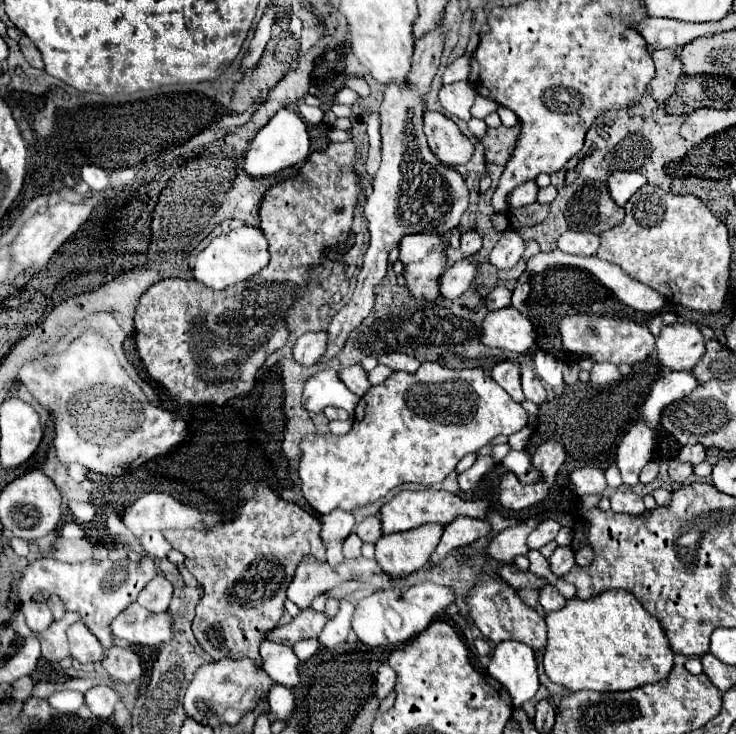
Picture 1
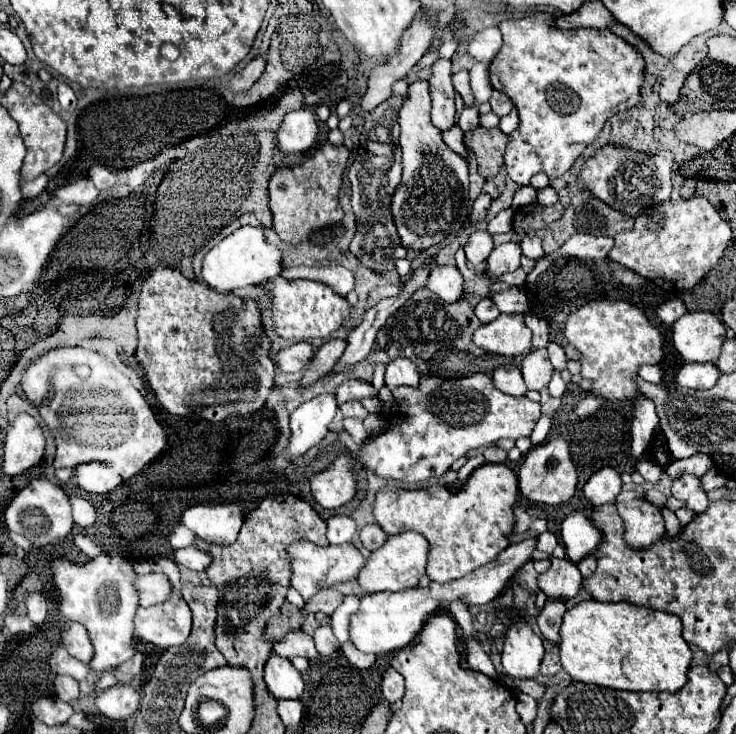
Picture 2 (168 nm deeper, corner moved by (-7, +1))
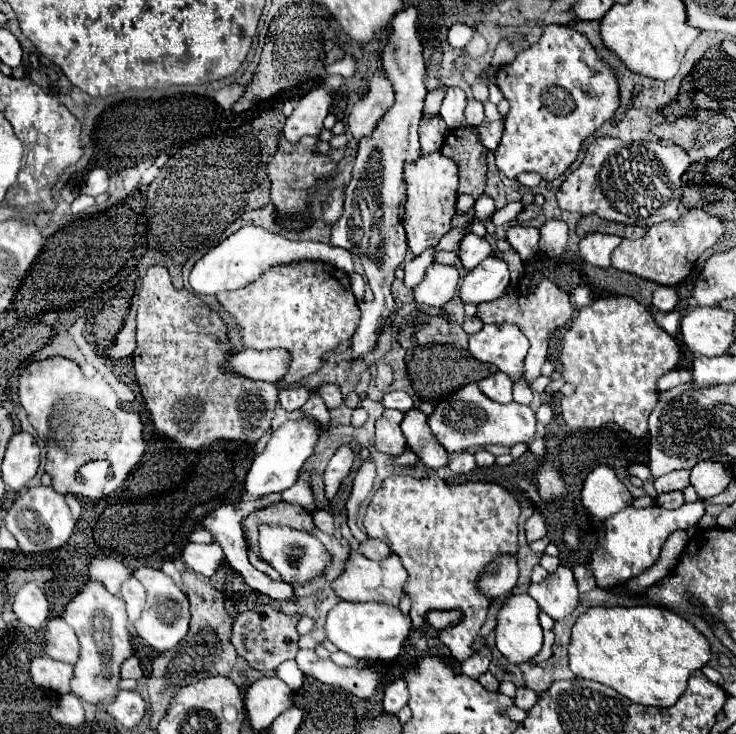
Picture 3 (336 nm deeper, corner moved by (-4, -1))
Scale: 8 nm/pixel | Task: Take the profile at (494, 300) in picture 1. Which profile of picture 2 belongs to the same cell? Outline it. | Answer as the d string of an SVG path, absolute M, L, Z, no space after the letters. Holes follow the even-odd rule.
M483 298L483 300L475 306L475 316L479 318L481 324L487 324L487 322L491 322L491 320L495 320L495 318L499 316L499 310L497 310L497 306L495 306L489 298Z

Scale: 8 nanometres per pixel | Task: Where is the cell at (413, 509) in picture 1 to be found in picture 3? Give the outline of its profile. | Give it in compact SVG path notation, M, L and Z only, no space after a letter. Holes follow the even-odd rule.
M390 476L384 480L382 488L376 490L372 502L368 504L364 516L366 534L384 540L392 548L392 552L402 556L402 564L410 574L406 584L406 594L412 598L410 616L414 620L414 626L424 626L426 624L424 618L430 610L462 612L456 624L440 632L440 640L452 650L452 656L458 662L464 662L474 654L472 642L480 626L484 624L488 612L488 602L484 600L484 596L478 594L476 580L480 578L482 568L498 554L516 554L518 516L520 516L520 506L516 498L496 482L476 480L452 486L438 476L430 476L426 480L416 480L412 476Z

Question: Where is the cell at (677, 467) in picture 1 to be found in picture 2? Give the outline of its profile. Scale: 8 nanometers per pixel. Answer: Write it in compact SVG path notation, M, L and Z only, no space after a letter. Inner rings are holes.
M681 476L673 482L671 486L671 494L677 498L677 500L683 500L687 504L687 508L695 510L697 514L707 510L709 506L709 500L707 500L707 494L701 490L699 486L699 478L695 476Z

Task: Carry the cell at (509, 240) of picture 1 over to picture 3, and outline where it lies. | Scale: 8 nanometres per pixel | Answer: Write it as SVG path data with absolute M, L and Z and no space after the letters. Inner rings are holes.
M490 254L484 262L480 262L474 270L468 272L460 286L460 298L464 304L482 304L496 300L504 294L508 286L510 274L506 260Z

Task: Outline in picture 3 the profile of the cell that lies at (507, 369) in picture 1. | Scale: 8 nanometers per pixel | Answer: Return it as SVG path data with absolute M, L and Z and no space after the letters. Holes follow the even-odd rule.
M496 372L496 374L480 380L478 386L494 402L500 402L500 404L512 402L512 380L504 372Z

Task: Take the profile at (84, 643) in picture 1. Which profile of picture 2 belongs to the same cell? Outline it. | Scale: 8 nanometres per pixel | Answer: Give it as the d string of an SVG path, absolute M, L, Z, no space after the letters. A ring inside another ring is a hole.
M69 622L63 630L61 630L61 642L67 648L67 652L71 656L75 656L77 660L81 660L83 664L89 664L93 658L93 646L91 640L87 636L87 630L83 628L83 624L79 622Z

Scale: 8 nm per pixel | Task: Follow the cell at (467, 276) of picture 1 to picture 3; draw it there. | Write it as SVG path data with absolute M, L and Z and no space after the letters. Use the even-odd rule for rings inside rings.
M430 264L424 280L414 288L414 300L424 306L442 308L458 294L458 270L448 264Z

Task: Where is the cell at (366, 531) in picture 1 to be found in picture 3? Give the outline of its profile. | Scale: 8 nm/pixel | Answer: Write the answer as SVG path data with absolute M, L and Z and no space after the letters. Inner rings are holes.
M366 538L362 544L360 544L360 554L370 558L370 560L380 560L384 556L390 554L390 548L388 544L384 544L382 540L376 540L376 538Z

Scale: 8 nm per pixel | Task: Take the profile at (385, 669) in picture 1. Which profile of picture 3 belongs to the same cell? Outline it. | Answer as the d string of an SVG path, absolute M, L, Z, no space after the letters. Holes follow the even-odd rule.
M396 678L394 682L390 682L386 688L384 688L384 698L382 698L382 704L384 704L384 710L390 712L390 714L398 714L398 710L402 706L406 706L408 702L408 688L404 684L404 680Z

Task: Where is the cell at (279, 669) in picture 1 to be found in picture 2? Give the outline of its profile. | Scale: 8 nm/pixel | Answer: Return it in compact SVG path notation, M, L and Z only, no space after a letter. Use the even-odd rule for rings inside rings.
M275 654L265 664L263 680L275 700L295 700L303 692L301 674L291 666L287 658Z

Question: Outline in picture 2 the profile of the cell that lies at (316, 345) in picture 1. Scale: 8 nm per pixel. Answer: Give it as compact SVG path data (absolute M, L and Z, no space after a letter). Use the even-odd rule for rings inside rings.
M297 342L287 346L285 350L279 350L273 360L277 362L281 372L301 372L313 356L313 348L307 342Z

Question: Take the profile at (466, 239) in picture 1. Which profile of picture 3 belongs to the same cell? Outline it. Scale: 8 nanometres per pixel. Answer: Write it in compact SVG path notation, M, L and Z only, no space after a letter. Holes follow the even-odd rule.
M468 232L464 236L464 240L460 242L460 252L458 254L460 254L462 266L466 270L472 270L474 266L478 266L484 258L488 258L492 254L492 248L490 248L490 244L484 238Z

